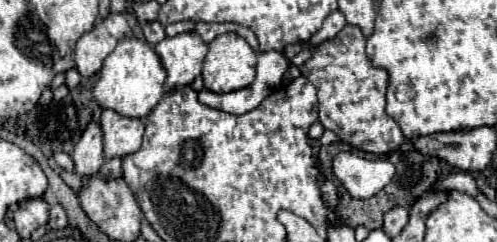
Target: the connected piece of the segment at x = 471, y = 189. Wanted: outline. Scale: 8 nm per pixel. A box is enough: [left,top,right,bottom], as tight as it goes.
[439,172,479,198]

